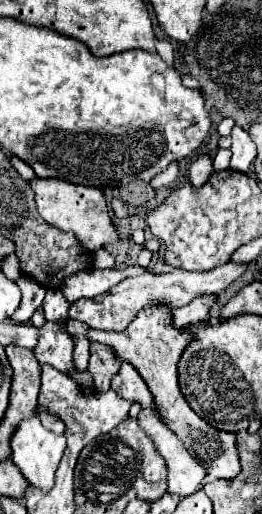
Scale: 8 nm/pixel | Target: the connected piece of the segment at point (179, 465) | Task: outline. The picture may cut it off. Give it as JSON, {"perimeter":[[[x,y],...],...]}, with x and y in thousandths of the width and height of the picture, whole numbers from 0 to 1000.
{"perimeter":[[[565,796],[527,804],[534,831],[588,854],[595,874],[641,901],[641,959],[672,959],[687,967],[718,967],[771,947],[786,928],[779,905],[740,897],[702,874],[702,862]]]}

